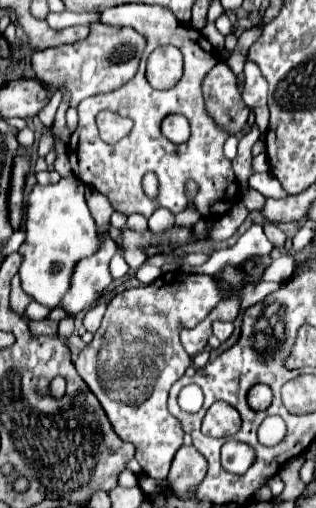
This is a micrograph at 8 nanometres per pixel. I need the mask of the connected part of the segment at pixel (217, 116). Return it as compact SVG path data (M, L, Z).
M218 62L202 80L204 106L210 118L228 136L234 136L246 128L250 110L246 108L236 88L236 76L228 64Z

